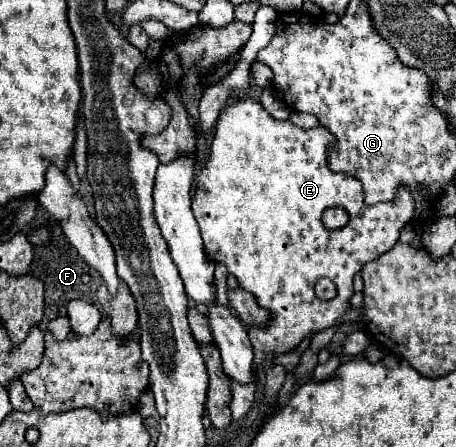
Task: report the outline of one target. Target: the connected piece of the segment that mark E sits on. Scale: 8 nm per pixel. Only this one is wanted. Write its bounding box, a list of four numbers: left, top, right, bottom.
[192,98,414,372]

